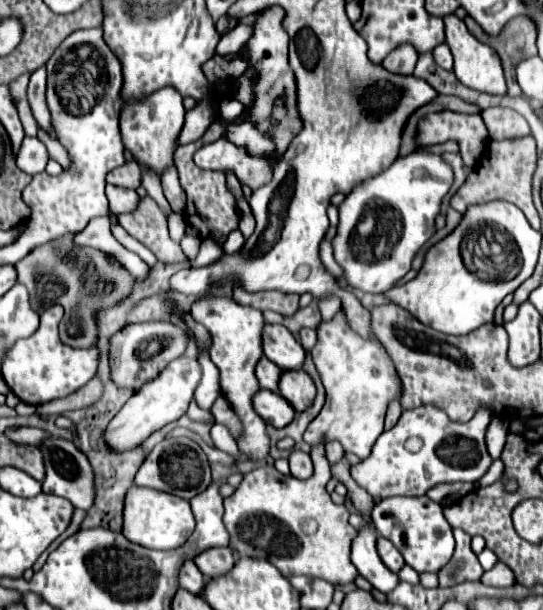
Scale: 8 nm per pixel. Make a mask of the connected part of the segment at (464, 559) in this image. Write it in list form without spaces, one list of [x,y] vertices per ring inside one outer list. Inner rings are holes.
[[[454,530],[454,538],[456,538],[456,550],[448,560],[448,564],[442,570],[438,570],[440,588],[454,586],[466,580],[480,580],[480,576],[484,574],[476,554],[470,548],[470,536],[462,530]]]

